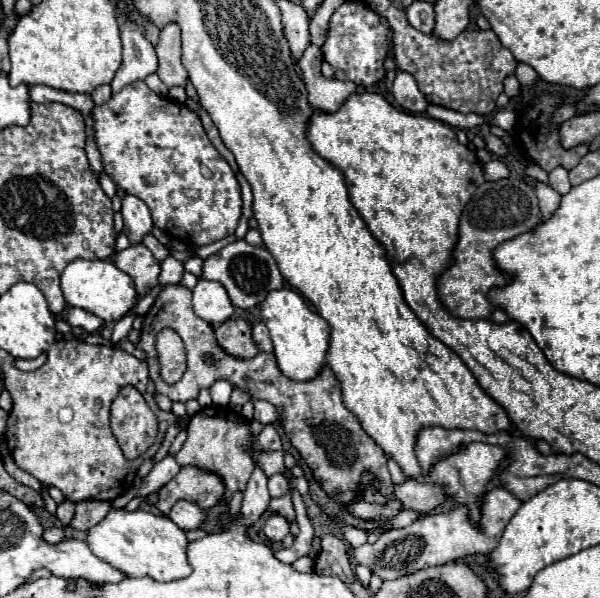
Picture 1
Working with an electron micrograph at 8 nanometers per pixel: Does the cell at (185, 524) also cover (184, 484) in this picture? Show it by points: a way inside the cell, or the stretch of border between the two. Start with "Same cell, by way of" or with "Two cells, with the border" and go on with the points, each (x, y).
Two cells, with the border (169, 515), (174, 504), (180, 500), (193, 502), (207, 511)

